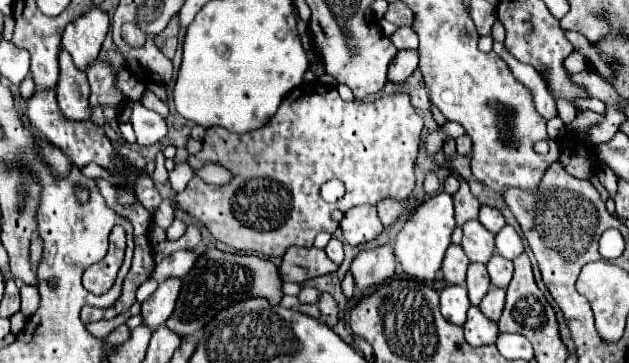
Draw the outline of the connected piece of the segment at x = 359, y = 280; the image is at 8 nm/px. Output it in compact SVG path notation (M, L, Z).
M382 245L374 249L360 251L352 261L352 275L358 289L368 289L370 285L380 285L382 281L392 279L394 275L394 251L392 245Z

